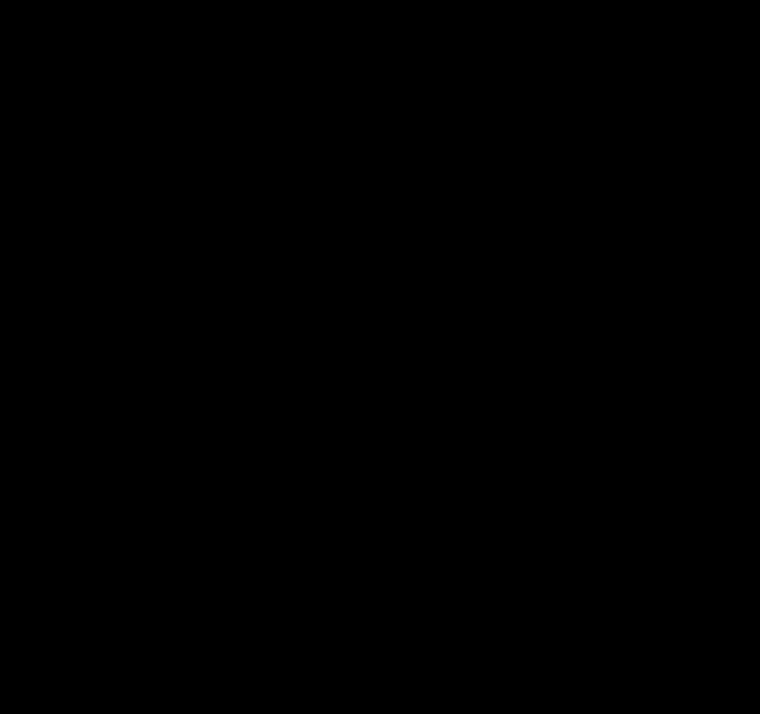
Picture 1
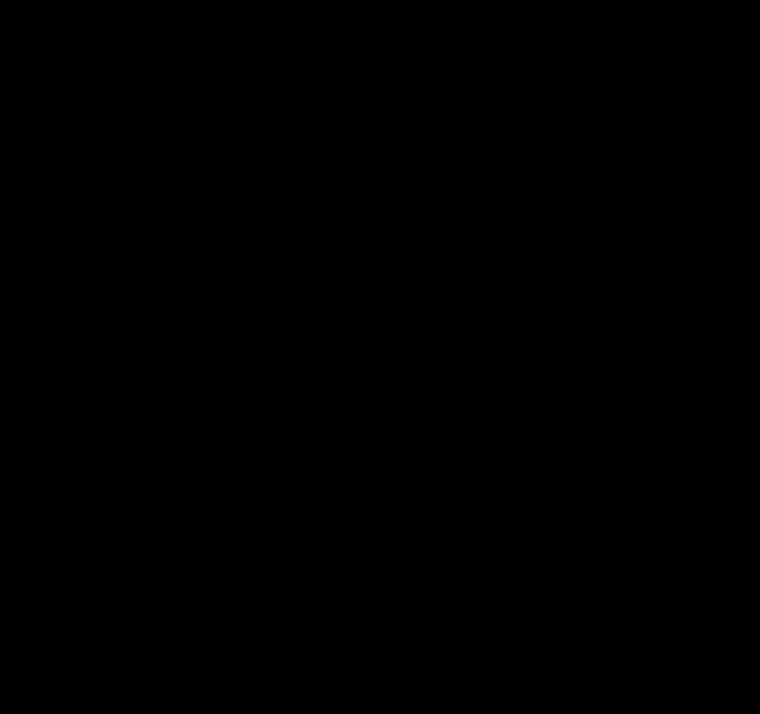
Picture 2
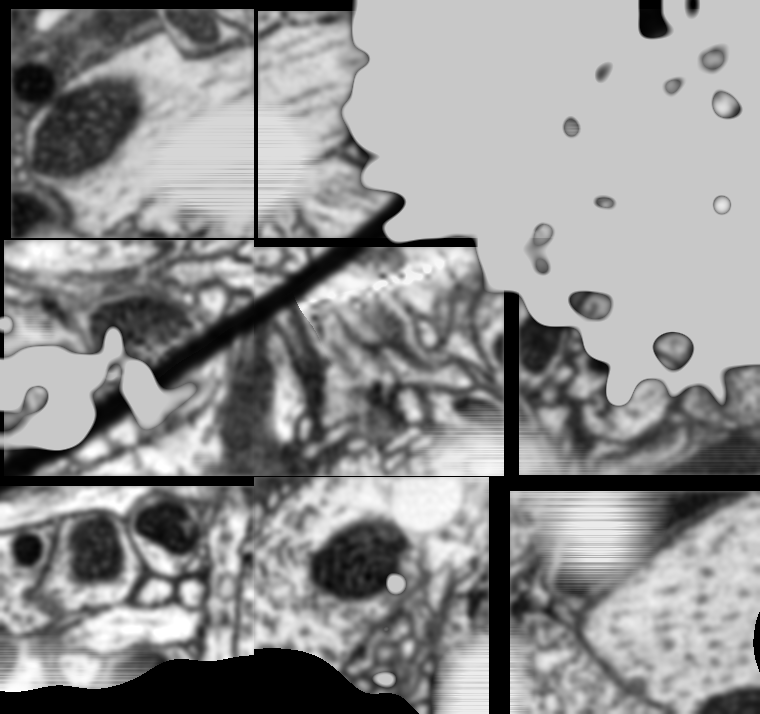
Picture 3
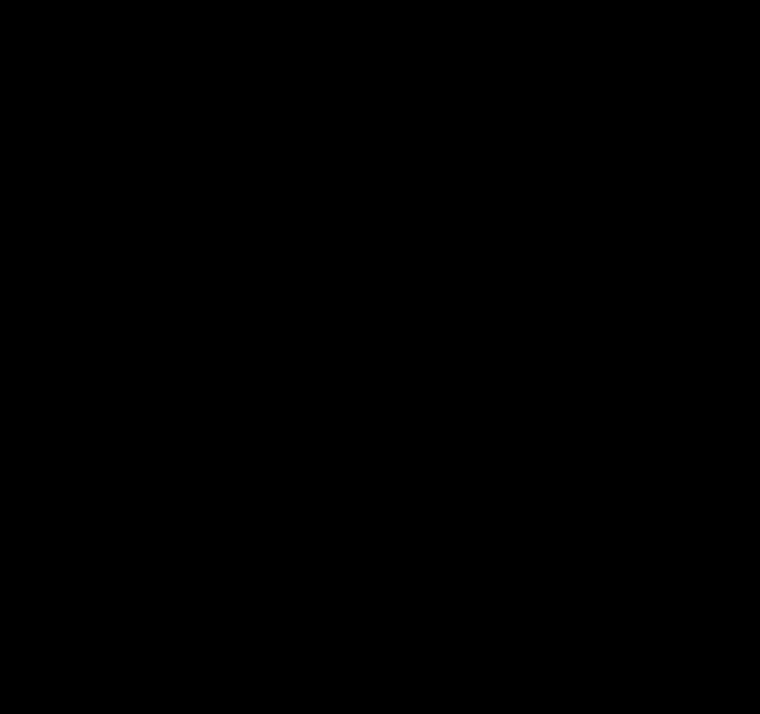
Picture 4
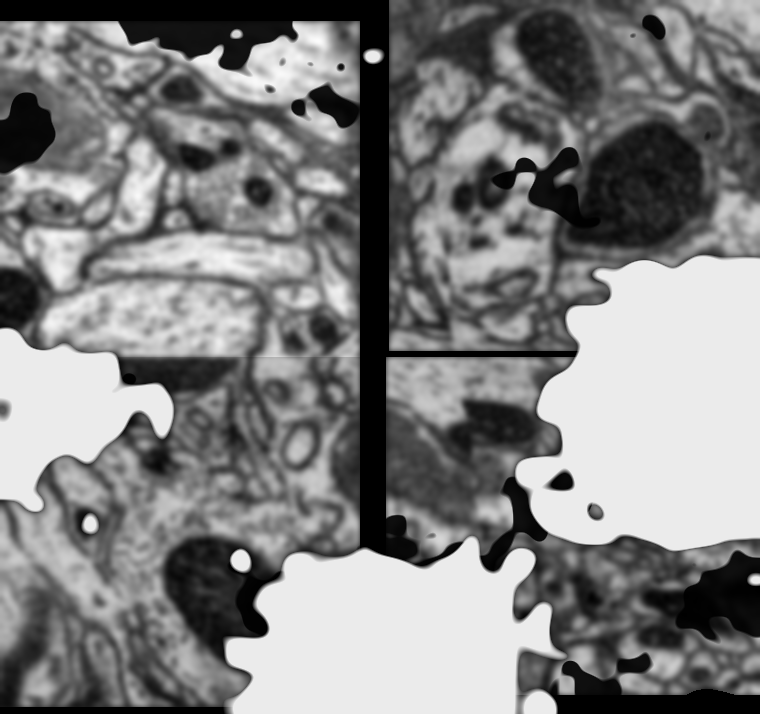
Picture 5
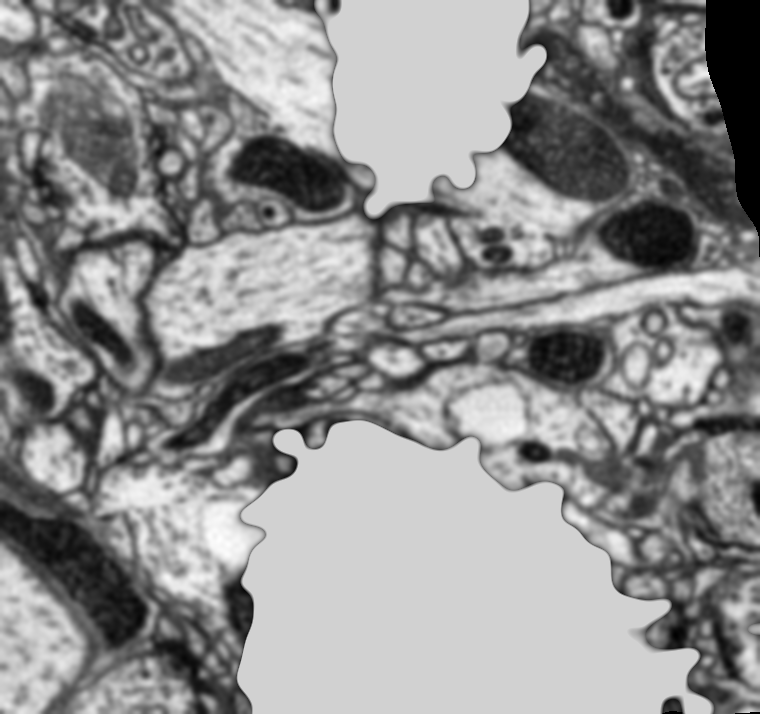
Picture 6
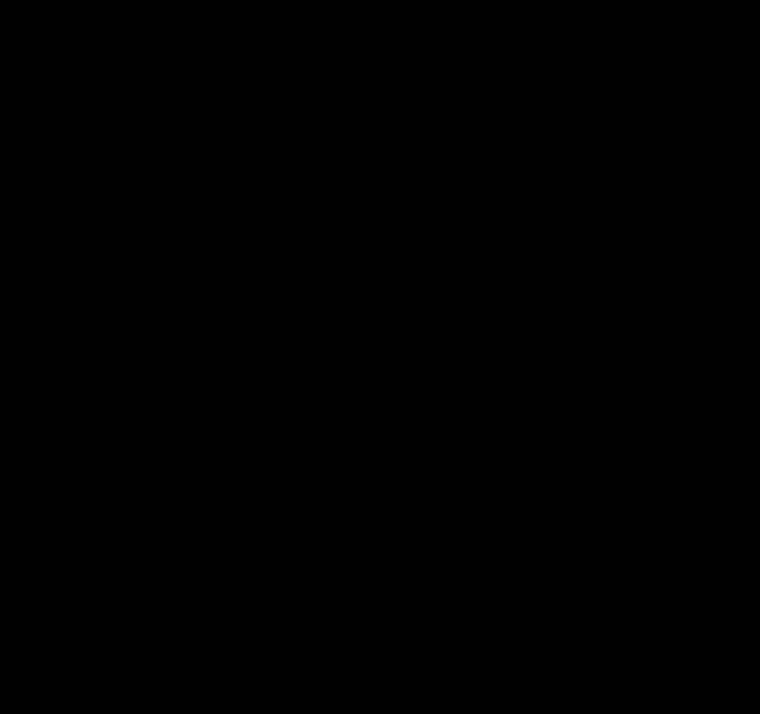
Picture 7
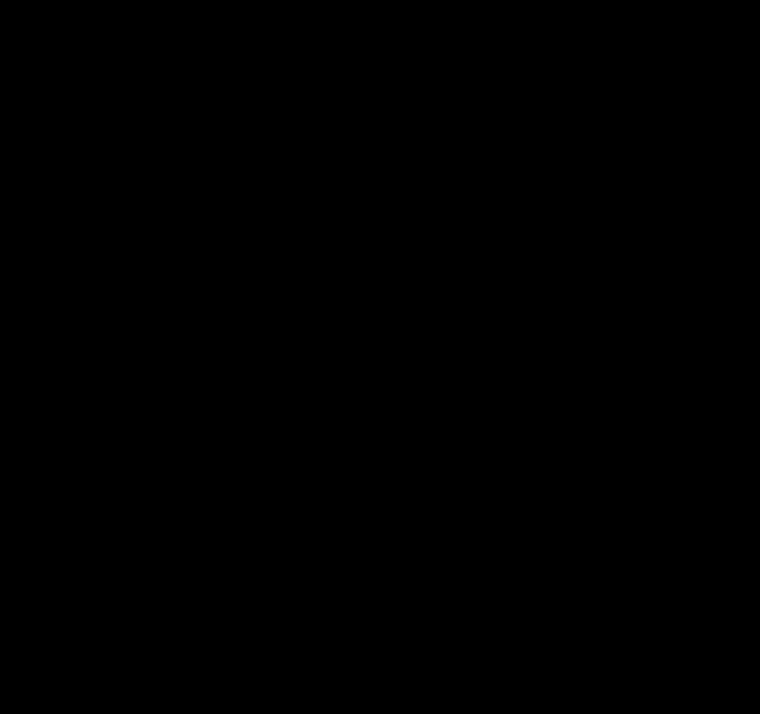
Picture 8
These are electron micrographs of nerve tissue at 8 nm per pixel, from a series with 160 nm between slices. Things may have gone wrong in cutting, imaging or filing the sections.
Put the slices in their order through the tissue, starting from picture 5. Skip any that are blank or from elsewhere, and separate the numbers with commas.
5, 6, 3

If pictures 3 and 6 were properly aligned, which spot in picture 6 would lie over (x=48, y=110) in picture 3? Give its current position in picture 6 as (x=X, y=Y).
(x=622, y=145)

